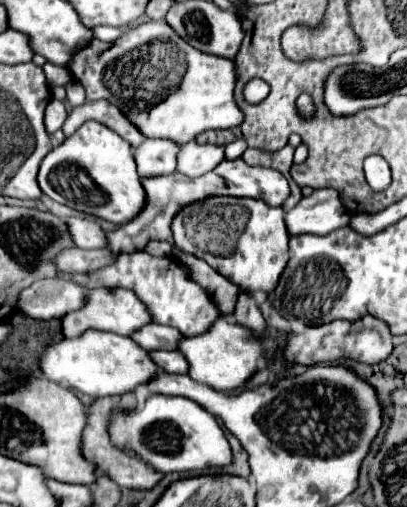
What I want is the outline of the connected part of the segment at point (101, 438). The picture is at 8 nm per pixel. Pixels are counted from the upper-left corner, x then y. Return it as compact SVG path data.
M125 392L123 396L105 396L105 398L95 398L91 406L87 406L85 410L85 428L83 428L83 436L81 436L81 454L95 464L95 468L103 474L107 474L115 484L119 484L121 488L139 488L139 490L149 490L153 488L163 474L149 470L149 466L145 466L145 462L141 462L137 456L129 454L129 452L121 452L117 448L113 448L109 444L109 436L107 436L107 418L109 418L109 410L113 408L127 408L133 410L137 406L135 394L133 392Z

